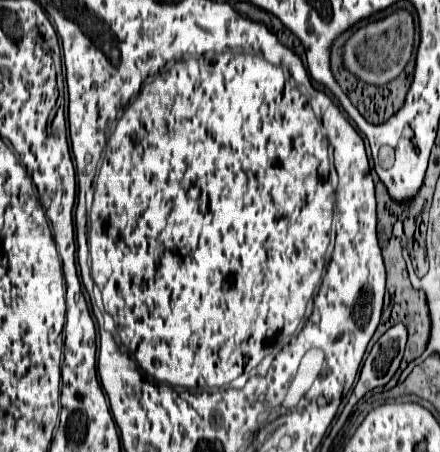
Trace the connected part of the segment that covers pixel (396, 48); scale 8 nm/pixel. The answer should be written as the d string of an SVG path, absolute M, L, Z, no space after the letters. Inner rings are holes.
M400 10L380 22L372 22L358 32L344 46L344 66L368 84L386 84L394 80L406 66L414 44L414 20L406 10Z

